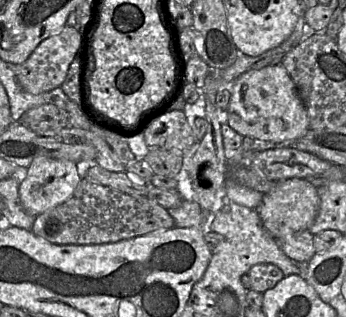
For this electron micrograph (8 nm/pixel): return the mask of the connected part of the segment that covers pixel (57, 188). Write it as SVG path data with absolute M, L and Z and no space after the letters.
M38 157L25 171L20 202L28 213L37 216L67 201L81 180L75 162Z

